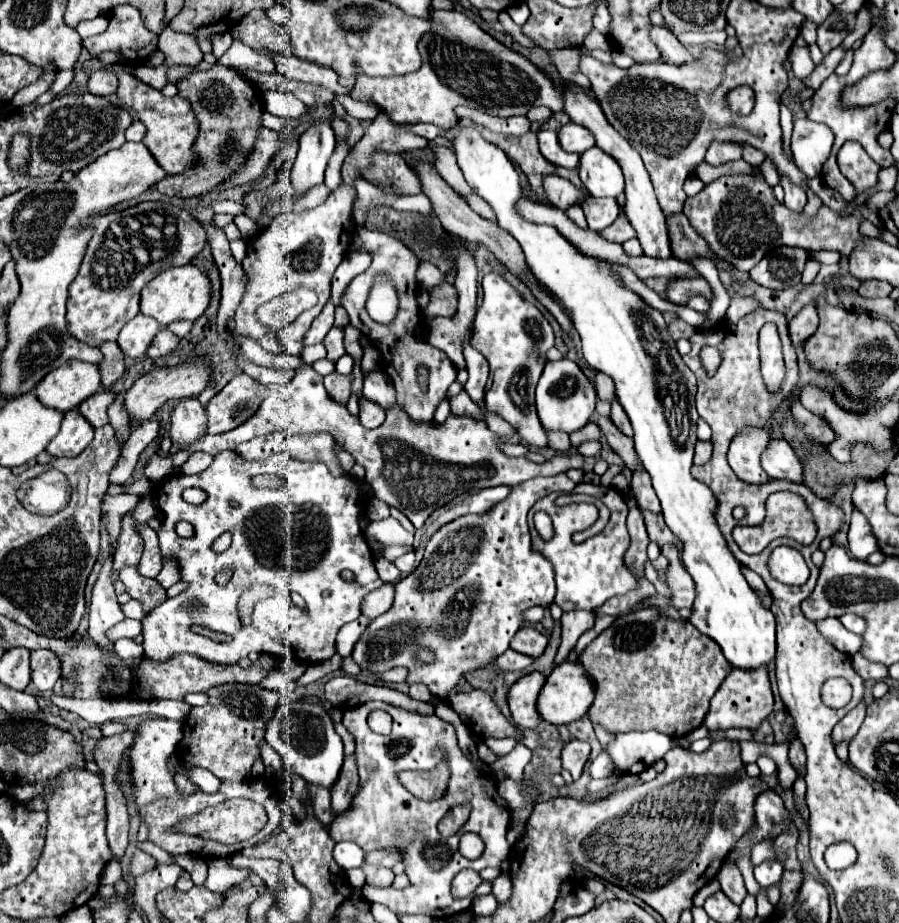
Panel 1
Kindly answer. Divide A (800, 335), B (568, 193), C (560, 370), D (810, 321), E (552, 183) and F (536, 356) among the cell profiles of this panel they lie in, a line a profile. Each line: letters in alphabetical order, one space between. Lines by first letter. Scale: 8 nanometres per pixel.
A D
B E
C
F

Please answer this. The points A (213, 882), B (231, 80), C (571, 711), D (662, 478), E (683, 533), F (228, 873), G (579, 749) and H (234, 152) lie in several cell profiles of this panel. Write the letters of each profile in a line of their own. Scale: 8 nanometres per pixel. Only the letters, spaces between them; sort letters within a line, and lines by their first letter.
A F
B H
C
D E
G

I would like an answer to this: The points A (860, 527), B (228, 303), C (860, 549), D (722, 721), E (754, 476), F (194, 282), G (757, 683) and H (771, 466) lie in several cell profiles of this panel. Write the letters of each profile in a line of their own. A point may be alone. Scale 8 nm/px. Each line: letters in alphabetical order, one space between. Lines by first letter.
A C
B
D G
E
F
H

